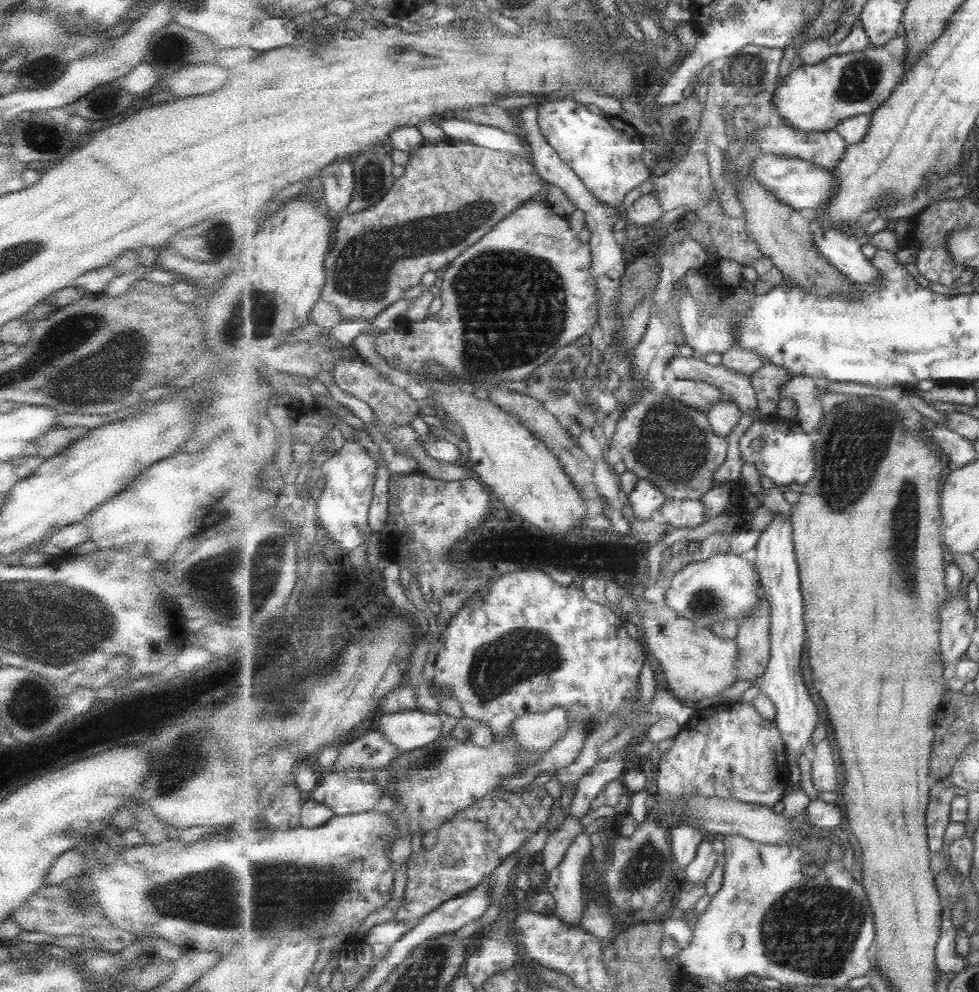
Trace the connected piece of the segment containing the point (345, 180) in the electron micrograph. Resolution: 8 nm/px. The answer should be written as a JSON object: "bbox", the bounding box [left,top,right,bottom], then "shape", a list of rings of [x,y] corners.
{"bbox":[318,160,355,214],"shape":[[[352,160],[340,161],[326,166],[321,172],[318,185],[322,186],[323,200],[330,214],[343,214],[355,192],[355,171]]]}

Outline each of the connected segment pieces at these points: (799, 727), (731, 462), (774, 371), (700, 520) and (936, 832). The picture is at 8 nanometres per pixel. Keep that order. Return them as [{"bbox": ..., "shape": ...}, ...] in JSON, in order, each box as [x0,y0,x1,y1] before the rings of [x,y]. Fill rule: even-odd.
[{"bbox":[752,514,821,783],"shape":[[[773,514],[772,521],[760,533],[757,559],[754,565],[762,582],[764,598],[769,605],[772,657],[766,673],[753,682],[752,686],[768,697],[775,706],[776,725],[782,731],[783,740],[786,742],[790,782],[800,783],[802,770],[798,762],[805,753],[806,746],[811,745],[811,734],[815,726],[821,723],[821,718],[819,718],[819,706],[813,702],[807,690],[807,684],[803,680],[803,674],[801,674],[803,672],[801,656],[803,656],[808,639],[805,638],[806,604],[802,591],[802,575],[794,546],[794,528],[791,517]]]},{"bbox":[713,414,755,484],"shape":[[[747,414],[747,416],[743,415],[742,420],[739,420],[739,425],[735,426],[735,430],[724,437],[727,442],[729,442],[729,446],[727,446],[727,460],[725,460],[725,462],[719,466],[719,470],[713,474],[718,484],[726,484],[739,480],[742,467],[745,463],[740,456],[740,439],[754,423],[755,419],[751,414]]]},{"bbox":[752,363,791,421],"shape":[[[765,363],[752,374],[752,383],[758,394],[759,419],[766,421],[769,414],[778,413],[781,387],[791,380],[791,372],[783,366]]]},{"bbox":[661,498,709,528],"shape":[[[668,498],[661,512],[673,528],[697,528],[709,520],[707,508],[702,501]]]},{"bbox":[926,778,957,854],"shape":[[[939,778],[932,781],[932,791],[930,792],[930,805],[926,812],[926,823],[928,838],[932,854],[942,852],[943,836],[945,828],[951,824],[951,805],[953,799],[957,796],[952,788],[957,787],[949,781],[949,778]],[[944,783],[950,783],[951,789],[943,789]]]}]

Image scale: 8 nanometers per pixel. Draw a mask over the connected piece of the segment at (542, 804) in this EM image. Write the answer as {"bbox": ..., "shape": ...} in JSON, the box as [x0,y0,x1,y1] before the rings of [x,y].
{"bbox":[396,783,553,929],"shape":[[[531,783],[521,789],[507,791],[499,787],[483,800],[471,803],[437,829],[437,842],[432,849],[422,846],[422,851],[409,856],[404,904],[396,912],[397,921],[409,923],[413,929],[445,902],[481,885],[510,854],[539,832],[551,818],[553,796],[543,785]]]}

